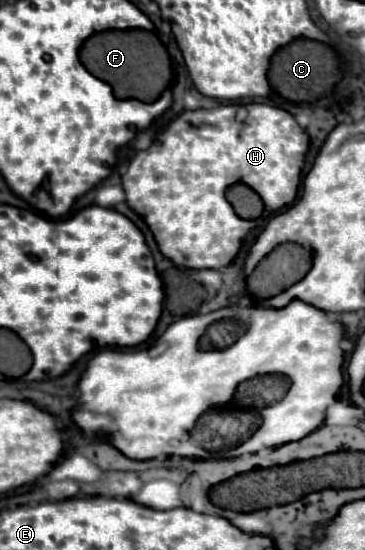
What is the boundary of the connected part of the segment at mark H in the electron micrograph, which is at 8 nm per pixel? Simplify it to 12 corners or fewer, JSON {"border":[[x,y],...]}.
{"border":[[283,108],[185,110],[135,154],[127,204],[177,266],[217,270],[297,196],[309,134]]}

